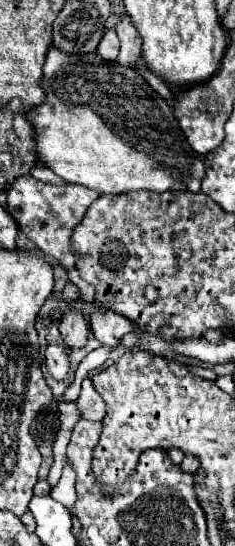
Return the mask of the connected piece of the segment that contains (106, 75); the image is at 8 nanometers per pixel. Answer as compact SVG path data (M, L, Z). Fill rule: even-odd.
M51 46L49 52L47 52L47 56L45 56L43 78L39 80L39 84L45 90L47 98L45 98L43 104L33 106L29 110L29 114L27 114L31 126L35 128L35 154L37 154L37 158L47 168L51 168L65 182L75 182L75 184L81 184L85 188L97 190L101 194L123 194L123 192L133 192L133 190L165 192L165 190L185 190L187 188L187 178L189 178L189 170L193 168L193 162L195 162L195 152L185 142L185 138L181 134L181 128L177 126L177 120L173 118L173 108L143 80L143 76L139 72L135 72L133 68L121 66L117 60L103 60L97 52L89 52L89 54L67 54L67 52L61 52L55 46ZM171 172L181 172L181 174L179 174L179 178L173 178Z

